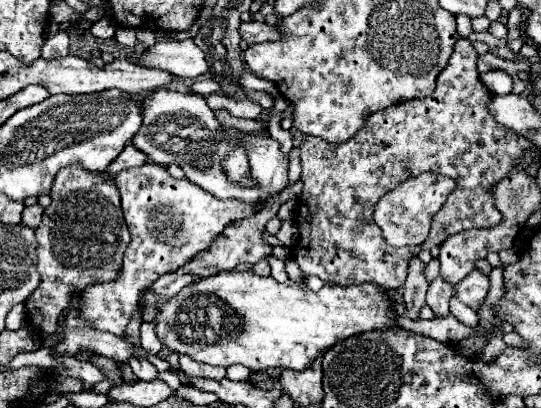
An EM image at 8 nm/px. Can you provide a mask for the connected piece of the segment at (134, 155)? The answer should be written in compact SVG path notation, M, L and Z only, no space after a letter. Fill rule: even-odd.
M128 144L128 148L124 148L124 152L120 152L120 156L108 166L108 172L114 178L120 170L126 170L126 168L132 168L132 166L140 166L144 162L148 162L148 156L144 152L140 152L138 148L134 148L132 144Z

